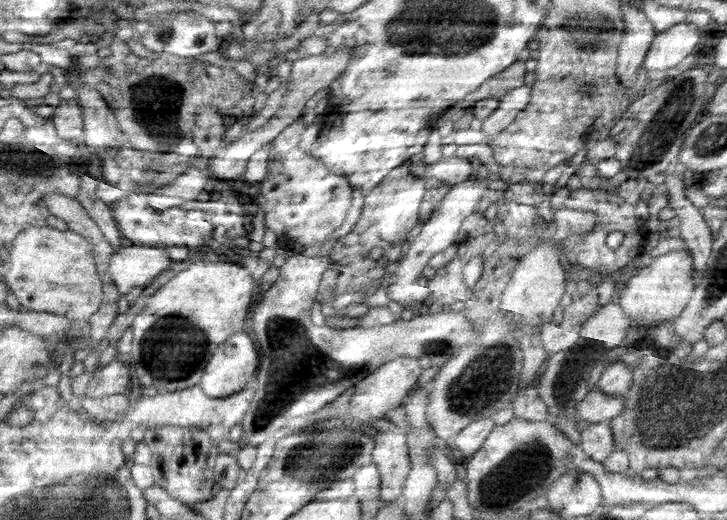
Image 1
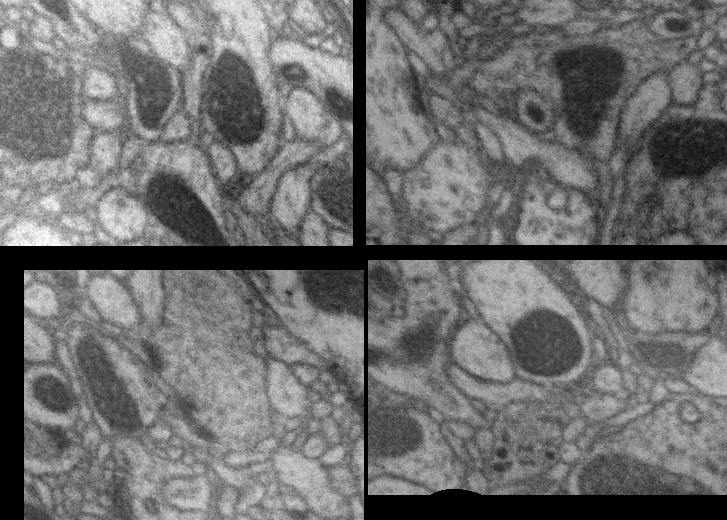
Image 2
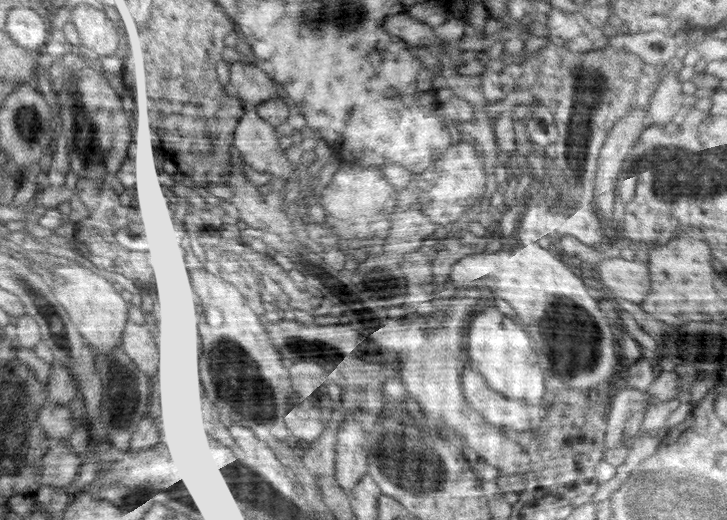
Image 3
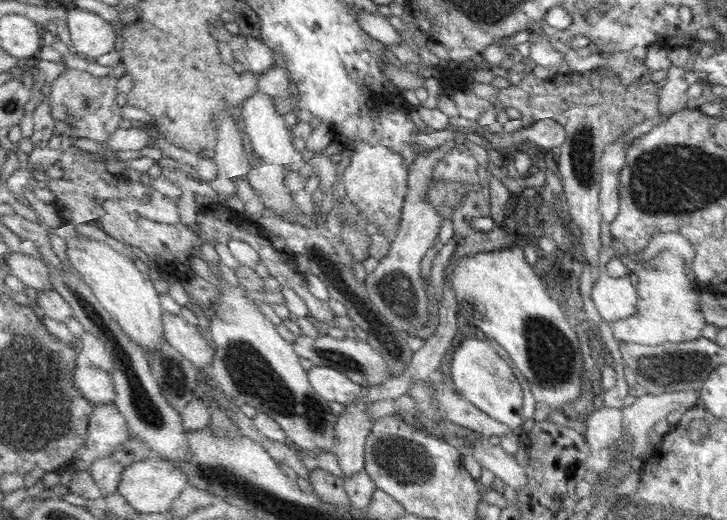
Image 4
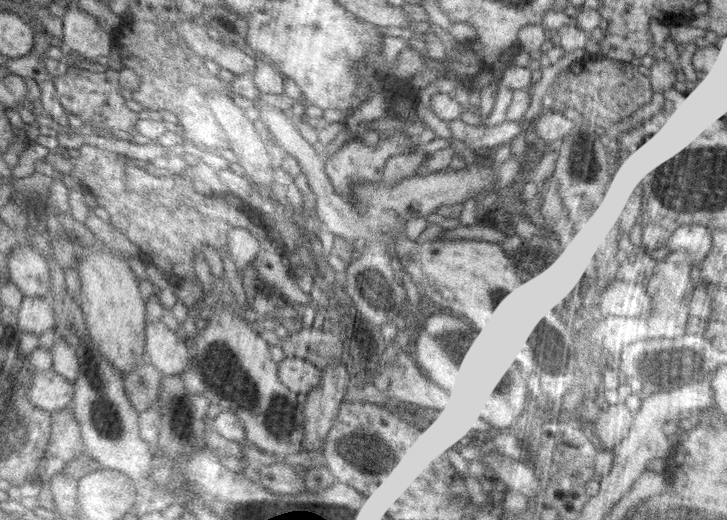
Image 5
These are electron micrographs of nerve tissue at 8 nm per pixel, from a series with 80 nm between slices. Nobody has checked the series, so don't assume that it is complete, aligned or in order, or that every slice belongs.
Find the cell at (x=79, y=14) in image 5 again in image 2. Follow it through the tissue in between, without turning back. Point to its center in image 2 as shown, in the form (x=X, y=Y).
(x=111, y=296)

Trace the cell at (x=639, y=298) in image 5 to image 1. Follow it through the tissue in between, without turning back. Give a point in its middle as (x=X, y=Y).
(x=137, y=266)

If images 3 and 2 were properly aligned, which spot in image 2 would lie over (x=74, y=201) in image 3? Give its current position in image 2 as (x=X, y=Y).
(x=115, y=455)

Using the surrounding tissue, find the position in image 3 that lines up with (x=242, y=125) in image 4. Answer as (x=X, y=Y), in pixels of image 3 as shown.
(x=243, y=150)

